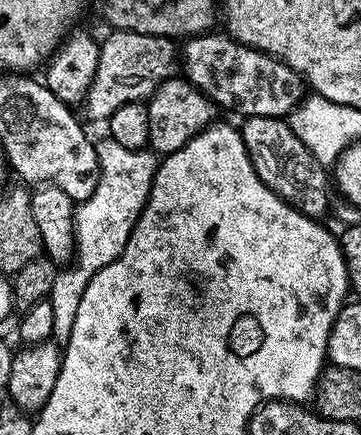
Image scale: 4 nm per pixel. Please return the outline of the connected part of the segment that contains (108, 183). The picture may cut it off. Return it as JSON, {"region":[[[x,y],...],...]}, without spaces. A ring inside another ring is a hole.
{"region":[[[102,137],[96,141],[96,154],[100,161],[98,187],[90,199],[79,202],[76,208],[74,265],[61,268],[57,272],[48,298],[54,312],[52,338],[61,347],[69,343],[82,294],[89,286],[90,279],[102,267],[114,262],[125,250],[133,227],[136,226],[137,219],[148,202],[153,177],[160,162],[159,156],[153,150],[126,148],[109,137]]]}

